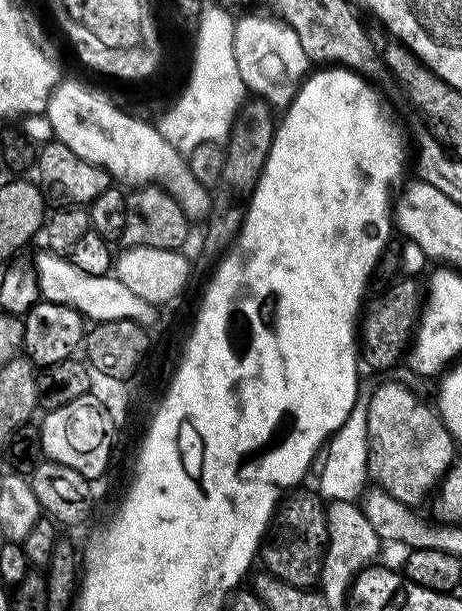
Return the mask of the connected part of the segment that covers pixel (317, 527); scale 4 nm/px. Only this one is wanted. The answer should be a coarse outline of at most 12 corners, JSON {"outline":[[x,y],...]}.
{"outline":[[314,490],[280,502],[261,563],[314,588],[327,550],[327,507]]}

